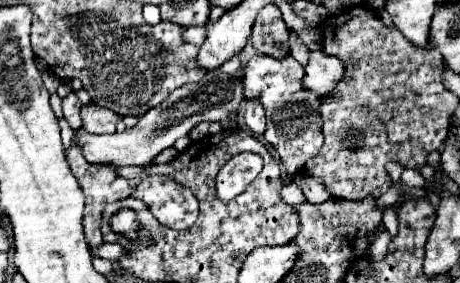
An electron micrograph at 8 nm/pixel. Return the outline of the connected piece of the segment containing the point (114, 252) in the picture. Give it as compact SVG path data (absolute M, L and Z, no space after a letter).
M104 243L92 251L94 257L102 257L102 259L110 259L110 261L116 261L122 253L124 253L124 249L118 243Z

